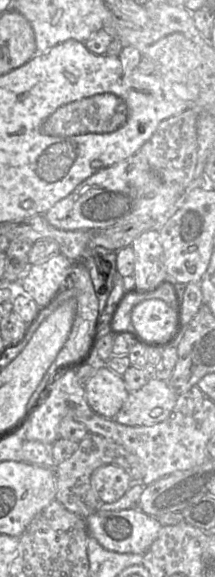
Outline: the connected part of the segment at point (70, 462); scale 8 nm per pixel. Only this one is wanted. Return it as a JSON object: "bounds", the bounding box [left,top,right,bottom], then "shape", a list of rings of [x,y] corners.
{"bounds":[55,432,145,519],"shape":[[[88,432],[88,434],[79,442],[77,450],[69,458],[60,464],[57,464],[55,468],[55,499],[68,511],[83,519],[86,519],[94,512],[97,512],[103,502],[91,485],[91,475],[97,468],[107,464],[117,465],[124,469],[130,476],[132,482],[141,481],[145,474],[145,467],[137,456],[100,435]]]}

